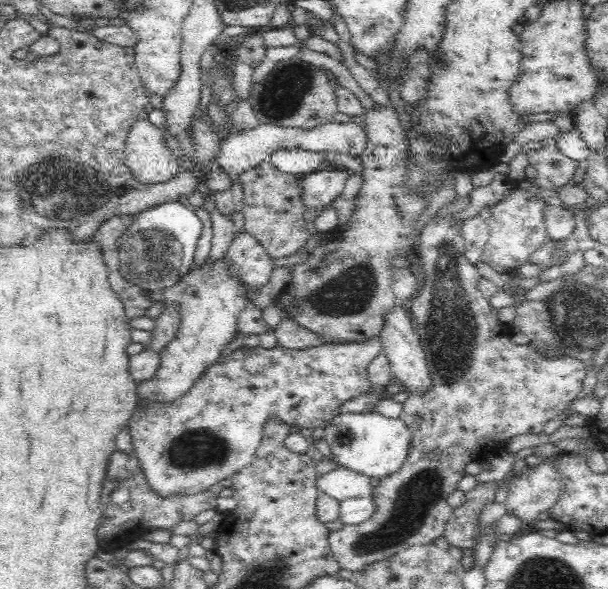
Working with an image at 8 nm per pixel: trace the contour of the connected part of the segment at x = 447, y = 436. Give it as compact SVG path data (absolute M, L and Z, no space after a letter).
M452 215L430 218L419 234L424 287L416 299L411 298L411 310L415 331L429 363L431 387L422 392L410 392L403 403L399 418L412 432L409 455L398 472L374 482L371 494L376 497L377 511L373 517L365 523L345 525L329 535L329 547L341 569L359 572L371 563L398 555L412 546L433 544L436 537L443 536L453 513L447 499L465 477L466 464L474 460L472 455L476 453L476 461L486 462L490 453L505 448L506 441L514 435L542 433L544 425L582 391L586 363L571 356L552 358L526 343L517 345L510 340L513 328L500 324L492 314L489 300L478 289L479 270L464 256L465 242L460 231L463 221L455 220Z

